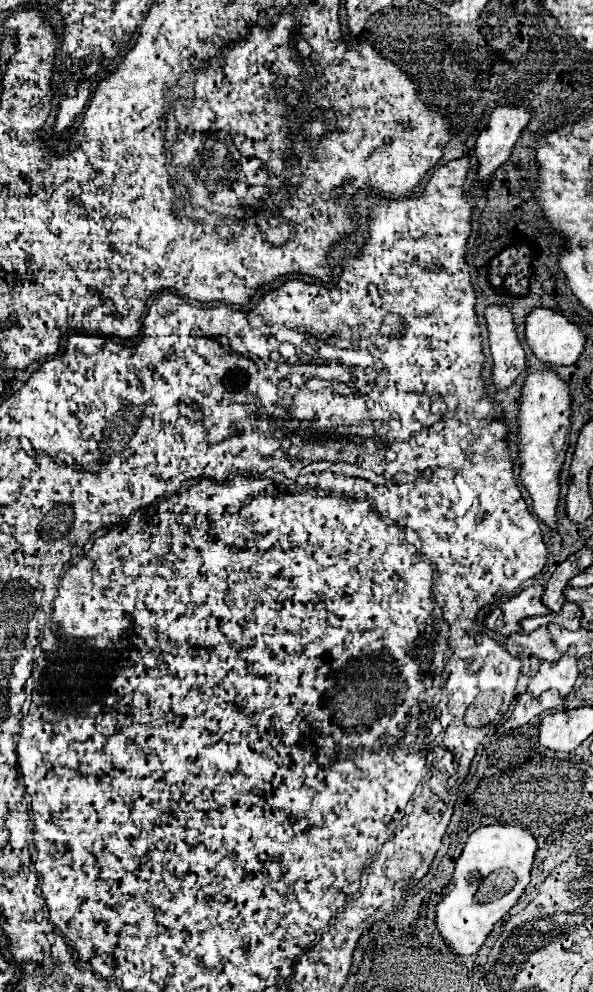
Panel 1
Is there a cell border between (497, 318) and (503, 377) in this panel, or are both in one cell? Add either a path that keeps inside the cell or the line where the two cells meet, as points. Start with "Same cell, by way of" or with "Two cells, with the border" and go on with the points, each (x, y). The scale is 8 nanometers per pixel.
Same cell, by way of (497, 329)

